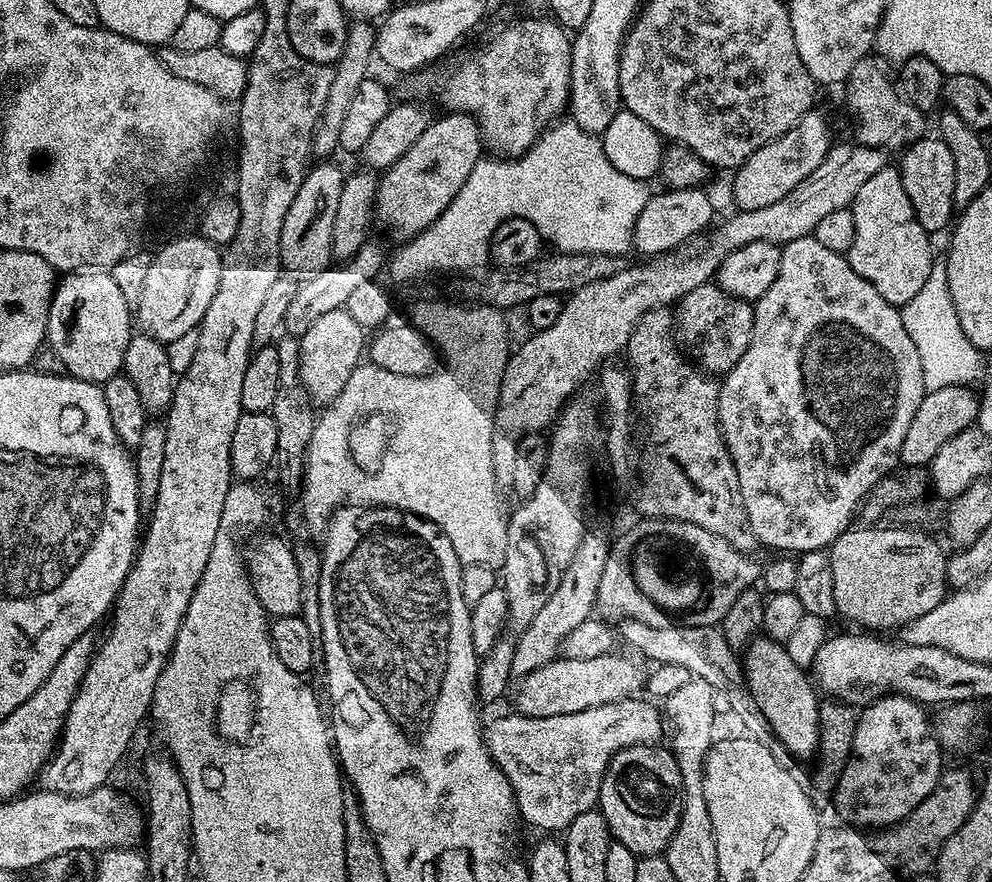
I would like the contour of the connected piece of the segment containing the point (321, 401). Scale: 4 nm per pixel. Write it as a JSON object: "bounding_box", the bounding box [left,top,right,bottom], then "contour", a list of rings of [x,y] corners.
{"bounding_box":[298,307,366,405],"contour":[[[343,307],[338,310],[330,310],[330,314],[322,314],[322,318],[317,318],[310,325],[310,330],[306,330],[298,337],[300,381],[313,405],[330,405],[334,402],[334,398],[338,398],[338,394],[342,394],[342,386],[346,386],[346,382],[350,382],[350,374],[354,374],[356,367],[362,363],[362,357],[366,352],[366,337],[364,338],[364,336],[366,336],[365,328],[358,326],[358,322],[354,322],[354,318],[350,318],[347,308]]]}

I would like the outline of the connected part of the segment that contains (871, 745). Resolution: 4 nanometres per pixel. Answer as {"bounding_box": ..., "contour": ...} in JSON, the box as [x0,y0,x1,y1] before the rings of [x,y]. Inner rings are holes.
{"bounding_box":[834,694,942,826],"contour":[[[891,694],[859,713],[850,758],[836,783],[834,808],[852,826],[891,826],[906,819],[934,790],[942,765],[940,741],[923,707],[909,697]]]}

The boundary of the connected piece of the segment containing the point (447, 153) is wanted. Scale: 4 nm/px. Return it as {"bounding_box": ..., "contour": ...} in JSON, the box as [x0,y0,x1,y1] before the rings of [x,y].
{"bounding_box":[375,112,482,238],"contour":[[[467,112],[440,114],[426,126],[422,138],[394,162],[394,166],[383,169],[376,185],[375,219],[388,232],[400,238],[417,236],[429,228],[454,202],[462,182],[470,178],[470,170],[482,159],[480,128],[474,117]]]}

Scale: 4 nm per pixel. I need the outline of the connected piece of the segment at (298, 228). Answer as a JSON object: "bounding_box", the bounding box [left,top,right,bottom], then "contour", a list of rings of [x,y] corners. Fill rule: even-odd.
{"bounding_box":[280,162,346,273],"contour":[[[332,162],[313,163],[305,171],[302,186],[298,186],[298,194],[294,194],[290,210],[286,210],[286,222],[282,222],[280,239],[280,263],[289,273],[321,272],[323,268],[333,263],[334,213],[338,211],[338,198],[342,194],[346,172],[338,165],[328,163]]]}

